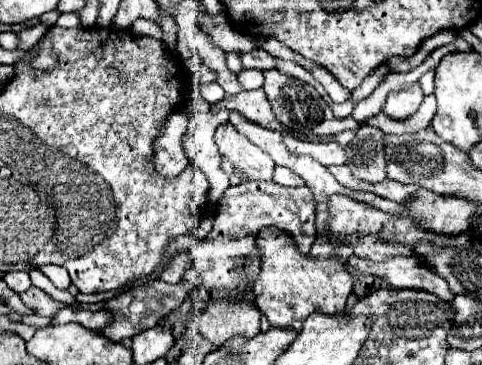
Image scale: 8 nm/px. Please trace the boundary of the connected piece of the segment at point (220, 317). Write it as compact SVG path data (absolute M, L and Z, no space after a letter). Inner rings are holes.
M214 298L198 316L198 324L202 336L220 348L220 344L226 344L236 336L242 336L246 340L258 336L260 312L250 302Z

